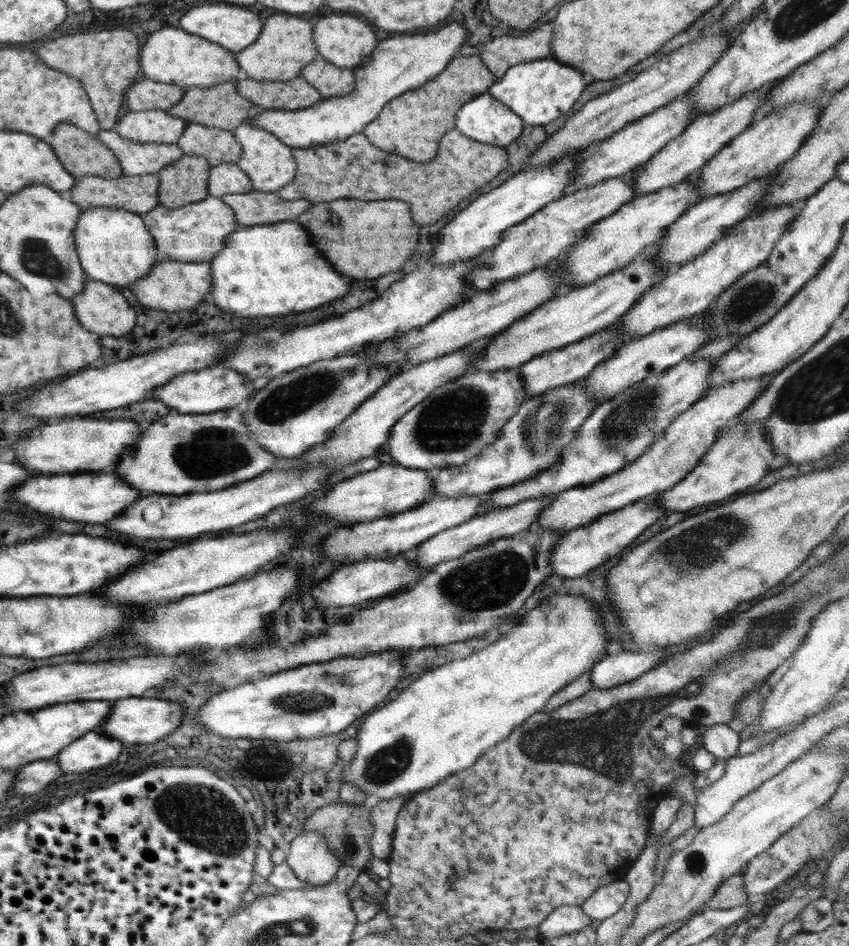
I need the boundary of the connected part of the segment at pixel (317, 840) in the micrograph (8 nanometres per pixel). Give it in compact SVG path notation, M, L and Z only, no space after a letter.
M306 831L294 837L285 862L300 882L306 882L313 887L330 883L341 867L341 860L330 850L328 841L320 831Z

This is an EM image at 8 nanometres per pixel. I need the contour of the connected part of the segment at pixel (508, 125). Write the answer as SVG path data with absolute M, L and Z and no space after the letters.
M482 93L463 104L457 112L456 130L464 136L505 148L523 131L523 120L490 93Z

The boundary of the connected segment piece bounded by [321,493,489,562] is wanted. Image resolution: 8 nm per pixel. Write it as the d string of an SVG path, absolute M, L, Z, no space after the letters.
M489 493L484 495L470 495L456 498L436 497L417 508L408 509L391 517L377 518L376 520L352 523L336 532L330 532L324 541L324 554L330 554L332 560L358 560L366 561L369 556L392 558L399 554L410 554L414 548L428 538L434 537L453 526L468 522L479 514L479 506L489 498Z

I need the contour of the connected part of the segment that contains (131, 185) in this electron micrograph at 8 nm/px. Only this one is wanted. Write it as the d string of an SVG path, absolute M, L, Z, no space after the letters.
M141 174L140 176L126 176L120 178L100 178L98 176L82 176L78 179L78 184L71 189L73 203L83 209L88 210L95 206L113 207L114 209L124 209L134 214L146 214L154 210L159 205L157 192L159 191L159 176L154 174Z

